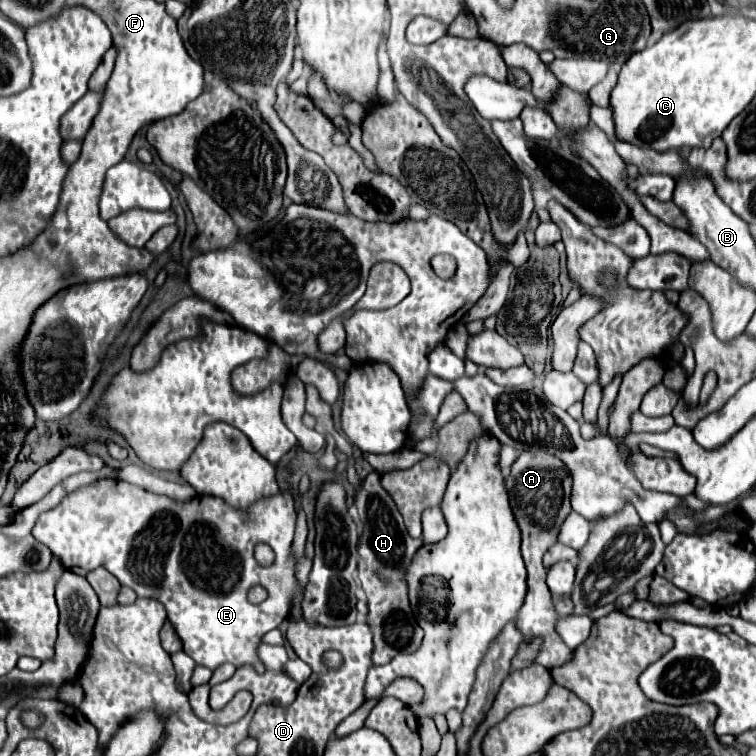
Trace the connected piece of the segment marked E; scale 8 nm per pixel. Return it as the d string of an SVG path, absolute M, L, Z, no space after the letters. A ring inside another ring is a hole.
M119 492L119 494L69 494L57 508L39 516L33 528L33 536L49 546L53 556L63 560L61 564L85 576L97 566L107 568L123 586L137 592L139 598L159 600L183 642L183 650L209 670L231 662L237 668L253 664L261 674L265 668L257 660L257 644L265 632L277 628L291 612L291 606L299 594L297 564L293 556L295 538L295 502L291 494L277 494L263 500L263 512L245 514L227 506L217 496L195 496L187 502L165 498L153 492ZM257 542L267 542L275 552L271 566L259 566L253 548ZM261 584L269 596L261 604L251 604L247 592L251 586Z

